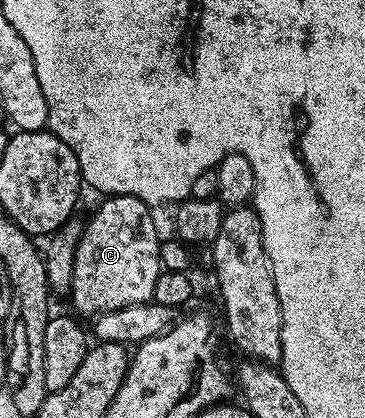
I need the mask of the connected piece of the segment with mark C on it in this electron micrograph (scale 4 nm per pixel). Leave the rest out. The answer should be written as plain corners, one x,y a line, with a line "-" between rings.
108,196
96,208
96,213
83,225
80,240
74,254
74,272
70,299
80,312
95,318
102,312
118,310
122,306
146,304
152,300
154,282
158,282
162,271
160,266
160,246
162,236
156,233
153,209
133,196

